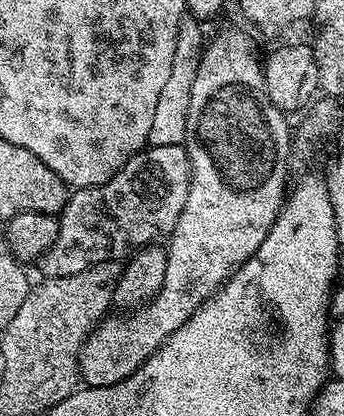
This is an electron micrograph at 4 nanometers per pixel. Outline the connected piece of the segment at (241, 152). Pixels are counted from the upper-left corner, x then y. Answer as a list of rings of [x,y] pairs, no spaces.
[[[233,28],[230,32],[219,33],[213,41],[208,41],[207,47],[201,53],[199,70],[195,74],[195,86],[191,86],[191,106],[187,110],[187,134],[183,145],[193,167],[193,183],[189,186],[187,206],[183,206],[183,214],[167,240],[167,251],[169,253],[167,278],[163,278],[163,286],[154,300],[150,300],[148,304],[130,311],[128,314],[117,314],[121,316],[106,315],[105,319],[100,321],[97,327],[90,332],[85,340],[85,345],[81,347],[81,357],[77,363],[80,379],[88,387],[115,386],[126,380],[131,374],[135,374],[135,370],[139,370],[139,366],[143,366],[143,362],[147,362],[147,358],[151,358],[151,354],[155,354],[155,350],[159,350],[159,346],[163,346],[163,342],[168,336],[175,334],[175,330],[179,330],[179,326],[186,324],[191,318],[191,314],[195,314],[195,310],[199,310],[199,306],[203,306],[203,302],[207,302],[220,290],[222,284],[241,267],[243,262],[247,262],[257,255],[259,246],[263,246],[271,226],[277,221],[277,216],[281,212],[283,201],[287,196],[285,179],[289,176],[289,156],[291,157],[291,124],[289,128],[289,120],[290,117],[282,112],[280,108],[277,108],[275,102],[271,102],[271,98],[267,94],[263,60],[260,55],[257,57],[257,52],[253,49],[253,44],[249,41],[247,33]]]

